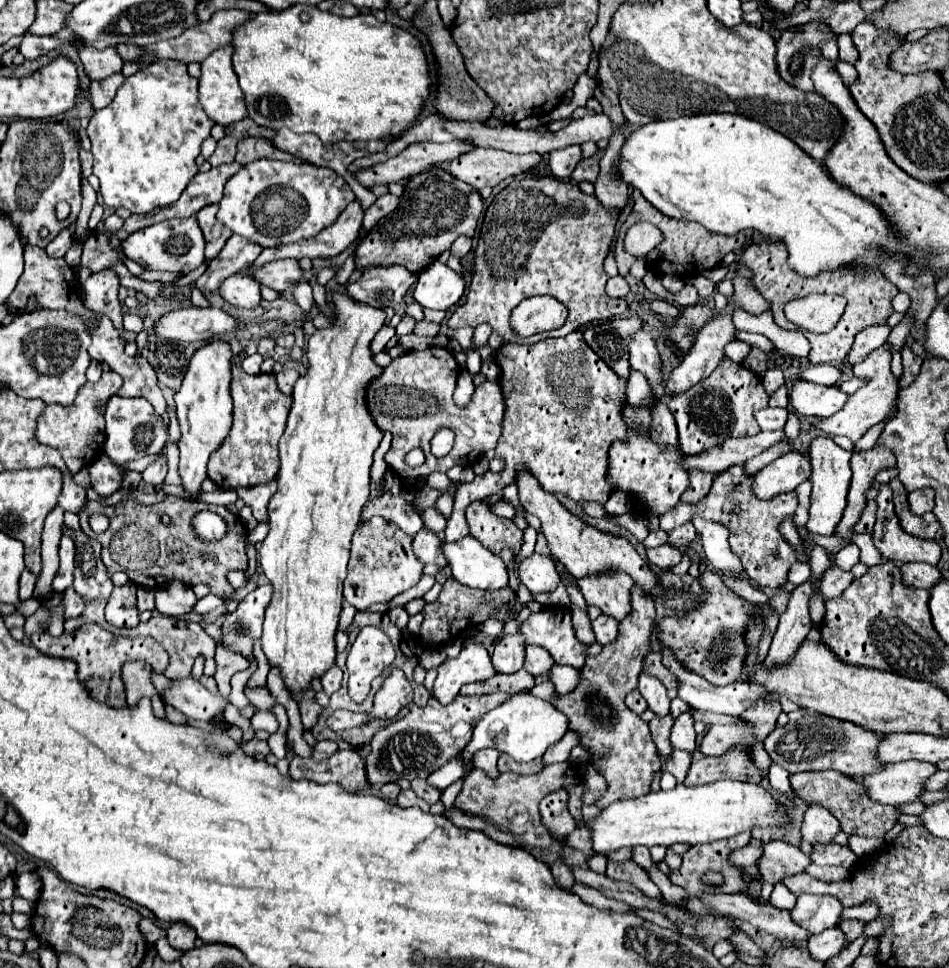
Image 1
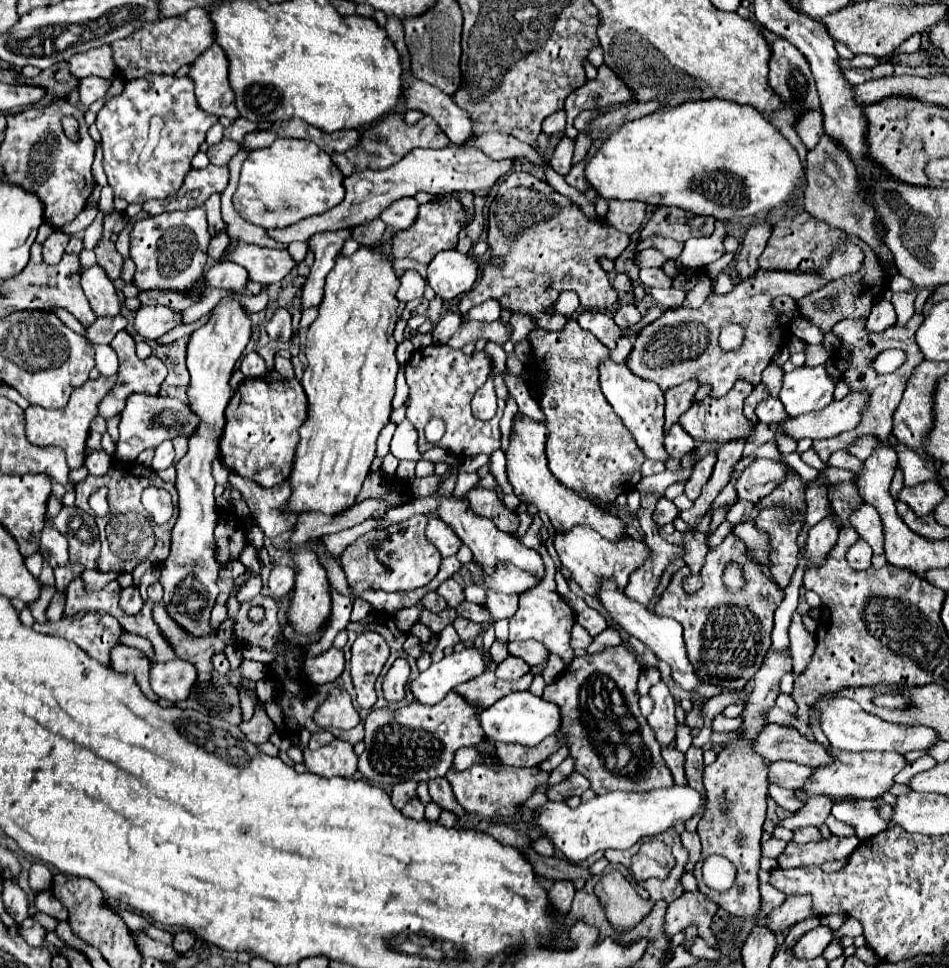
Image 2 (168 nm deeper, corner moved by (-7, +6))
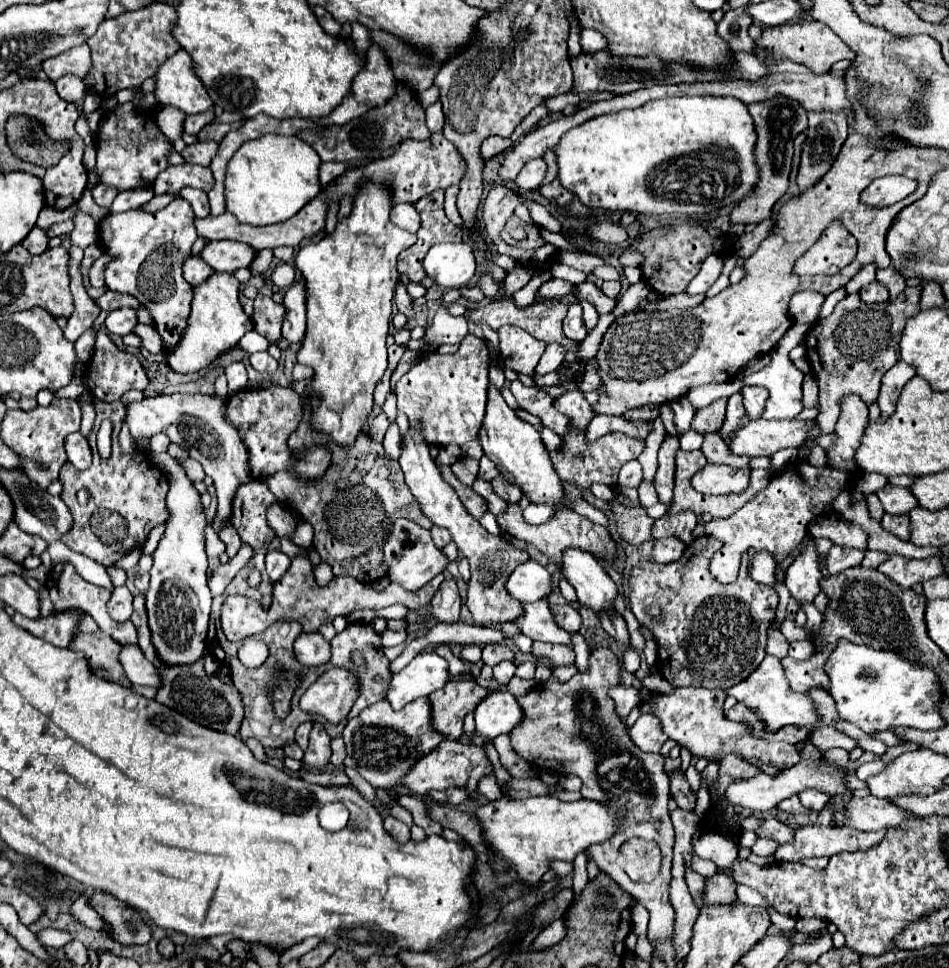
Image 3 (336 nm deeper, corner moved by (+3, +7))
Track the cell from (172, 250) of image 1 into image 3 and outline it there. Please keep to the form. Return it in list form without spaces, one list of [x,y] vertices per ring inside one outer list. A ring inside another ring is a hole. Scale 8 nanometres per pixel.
[[[175,198],[167,208],[155,214],[129,210],[109,214],[99,224],[101,246],[107,254],[117,254],[105,270],[105,284],[109,290],[135,296],[151,312],[155,328],[161,334],[167,350],[173,350],[173,346],[179,342],[191,310],[193,288],[183,278],[183,262],[191,256],[191,246],[197,240],[193,218],[195,214],[189,202]]]

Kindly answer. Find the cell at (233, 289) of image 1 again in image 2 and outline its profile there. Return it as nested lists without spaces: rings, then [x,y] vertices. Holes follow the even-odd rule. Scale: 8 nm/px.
[[[217,261],[205,271],[205,281],[209,287],[241,291],[247,283],[247,271],[243,271],[243,267],[231,261]]]

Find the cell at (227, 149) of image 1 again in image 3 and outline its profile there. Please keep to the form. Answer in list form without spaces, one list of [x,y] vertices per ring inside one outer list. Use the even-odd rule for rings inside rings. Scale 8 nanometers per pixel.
[[[197,142],[193,146],[187,146],[181,156],[191,162],[191,164],[199,164],[199,166],[209,166],[209,162],[213,160],[213,156],[217,154],[219,144],[217,142]]]

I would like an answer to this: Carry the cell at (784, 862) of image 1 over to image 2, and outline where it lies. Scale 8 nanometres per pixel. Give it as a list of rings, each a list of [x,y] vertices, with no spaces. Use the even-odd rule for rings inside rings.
[[[851,835],[851,837],[829,837],[821,841],[811,841],[805,845],[799,843],[789,843],[787,849],[777,857],[781,869],[791,869],[791,867],[803,867],[803,865],[821,865],[823,861],[845,861],[855,847],[861,841]]]

